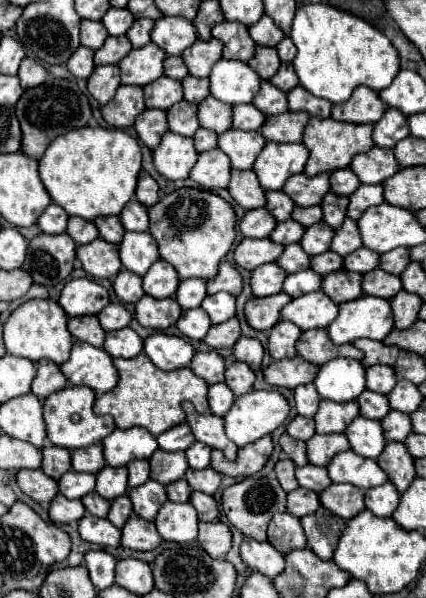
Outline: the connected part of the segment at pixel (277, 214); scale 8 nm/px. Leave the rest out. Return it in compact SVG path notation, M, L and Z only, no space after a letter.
M278 190L278 192L266 192L266 200L268 200L266 208L278 222L290 218L290 212L294 210L294 202L290 200L290 196L286 196L282 190Z

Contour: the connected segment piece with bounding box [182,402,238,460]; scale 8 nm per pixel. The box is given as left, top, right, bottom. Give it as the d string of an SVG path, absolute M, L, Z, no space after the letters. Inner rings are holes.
M184 402L182 408L186 412L186 422L190 424L190 428L192 428L198 442L204 442L212 448L222 450L228 460L236 458L238 446L224 432L224 418L212 416L210 412L198 414L190 402Z

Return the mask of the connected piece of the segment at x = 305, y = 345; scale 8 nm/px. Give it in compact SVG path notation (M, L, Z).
M310 330L310 332L302 332L298 344L296 344L296 350L298 354L312 362L312 364L326 364L326 358L328 360L334 360L334 358L354 358L354 360L362 360L364 358L364 352L358 350L356 346L352 344L344 344L344 346L336 346L330 338L328 338L328 332L326 330Z

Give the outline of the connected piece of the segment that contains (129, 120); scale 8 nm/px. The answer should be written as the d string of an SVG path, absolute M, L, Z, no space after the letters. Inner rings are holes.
M120 86L116 96L102 106L104 120L114 128L128 128L134 124L136 116L146 110L144 92L140 86Z

